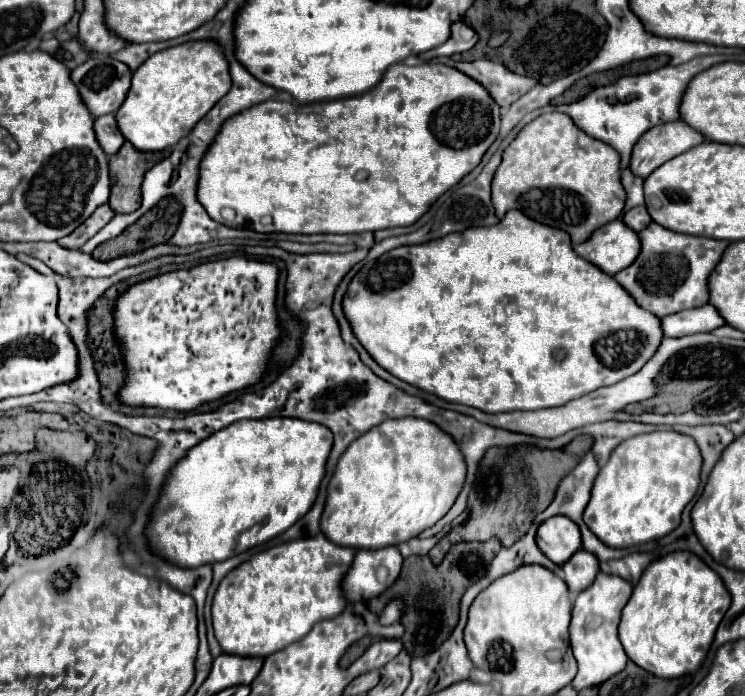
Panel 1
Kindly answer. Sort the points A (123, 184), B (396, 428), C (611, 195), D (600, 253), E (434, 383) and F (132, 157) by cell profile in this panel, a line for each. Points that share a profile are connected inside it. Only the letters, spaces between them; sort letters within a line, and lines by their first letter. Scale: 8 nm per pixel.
A F
B
C
D
E

